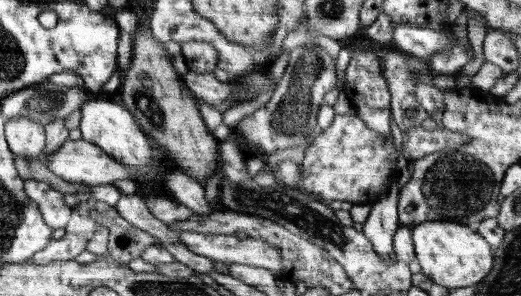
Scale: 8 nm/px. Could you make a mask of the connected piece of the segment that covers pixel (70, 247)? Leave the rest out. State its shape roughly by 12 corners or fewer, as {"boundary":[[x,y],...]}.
{"boundary":[[73,209],[60,239],[35,253],[35,264],[75,260],[85,251],[97,223]]}

